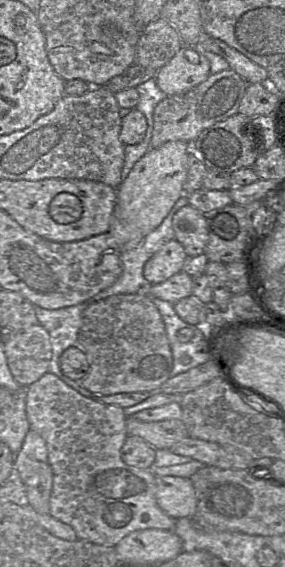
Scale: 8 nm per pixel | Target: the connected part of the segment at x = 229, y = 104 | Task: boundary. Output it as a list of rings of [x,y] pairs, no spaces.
[[[227,69],[209,77],[184,95],[168,96],[159,102],[153,112],[151,148],[169,141],[192,143],[202,131],[238,113],[248,83],[235,71]]]

